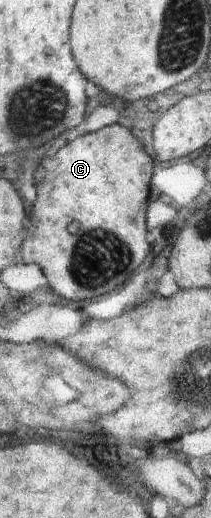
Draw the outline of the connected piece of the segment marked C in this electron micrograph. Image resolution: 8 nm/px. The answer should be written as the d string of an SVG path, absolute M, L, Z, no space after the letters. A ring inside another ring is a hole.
M118 123L89 135L81 135L65 147L59 165L47 167L45 175L34 183L37 187L37 225L23 241L23 261L37 263L49 279L53 291L61 297L73 301L101 297L103 293L123 285L149 253L149 243L145 241L145 209L149 183L155 170L154 156L149 147L143 149L133 135L136 135L133 130Z

